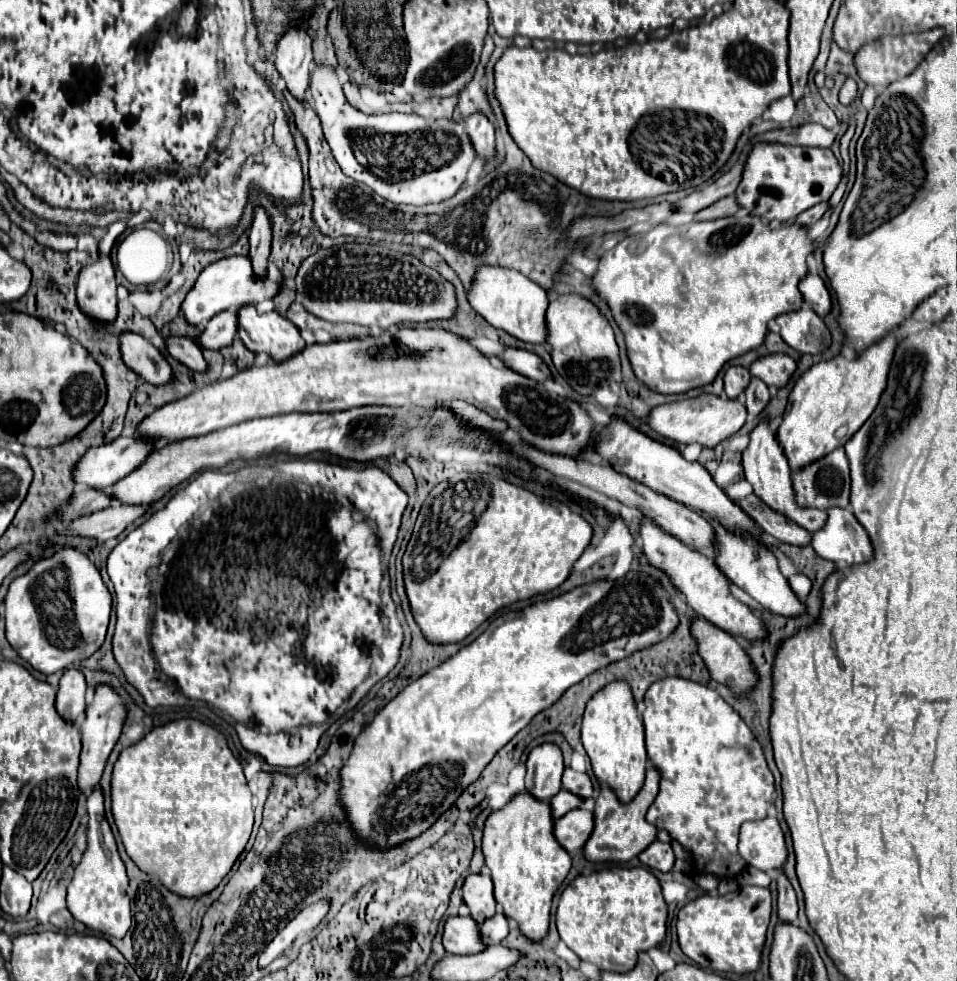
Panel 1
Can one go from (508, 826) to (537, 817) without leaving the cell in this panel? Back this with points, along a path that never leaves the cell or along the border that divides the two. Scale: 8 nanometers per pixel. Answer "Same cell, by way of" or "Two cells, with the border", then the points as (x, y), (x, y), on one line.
Same cell, by way of (533, 813)

